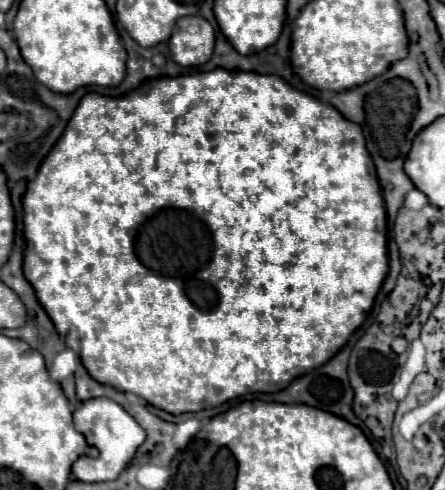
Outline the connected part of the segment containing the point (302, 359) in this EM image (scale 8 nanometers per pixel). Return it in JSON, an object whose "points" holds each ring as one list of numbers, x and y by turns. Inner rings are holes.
{"points":[[214,69,206,75,204,73,192,73,192,75,178,75,178,77,148,79,138,89,134,89,134,91,122,95,122,97,106,97,106,95,98,95,98,93,84,95,82,101,78,103,72,119,68,121,62,137,58,139,54,149,48,153,46,161,40,165,36,179,32,179,28,183,26,193,22,197,22,209,24,209,24,239,26,239,22,271,24,271,24,277,30,281,30,285,34,287,34,291,38,295,38,301,42,303,42,307,46,309,50,319,54,321,54,327,58,329,64,343,80,355,82,365,86,367,86,371,98,383,112,385,112,387,116,387,120,391,126,391,126,393,134,393,134,395,142,397,144,401,148,401,150,405,154,405,158,409,164,409,172,415,180,415,180,413,186,413,186,411,200,411,204,407,204,403,218,405,222,401,230,401,230,399,242,397,246,393,278,393,278,391,286,389,286,385,290,383,290,381,286,381,288,377,292,379,292,377,302,375,310,369,316,369,318,365,324,365,348,341,348,337,364,323,368,311,374,305,374,297,376,297,376,293,378,293,378,289,380,289,380,285,382,285,382,281,388,273,384,199,380,195,378,179,372,175,372,159,366,151,366,141,364,141,362,129,356,123,350,123,348,119,344,119,338,113,338,109,334,109,332,105,320,103,318,99,286,85,276,75,256,75,256,73,244,73,244,71,236,73,236,71],[192,105,198,105,196,109,208,109,208,113,206,111,194,111,196,115,188,117,188,111,192,109]]}

